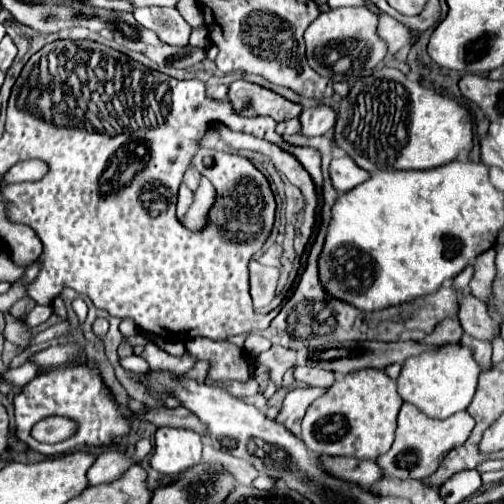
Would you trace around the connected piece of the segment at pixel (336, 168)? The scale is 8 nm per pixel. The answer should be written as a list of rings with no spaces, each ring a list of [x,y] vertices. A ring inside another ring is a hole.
[[[339,156],[339,158],[331,160],[329,176],[331,176],[331,184],[335,186],[335,190],[339,194],[343,194],[343,192],[349,192],[351,188],[355,188],[357,184],[365,182],[369,178],[369,172],[355,166],[355,162],[349,156]]]

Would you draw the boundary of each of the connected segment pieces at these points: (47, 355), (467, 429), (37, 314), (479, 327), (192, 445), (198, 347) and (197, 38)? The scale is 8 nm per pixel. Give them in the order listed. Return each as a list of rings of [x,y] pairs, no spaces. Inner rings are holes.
[[[73,344],[67,346],[49,346],[47,350],[35,354],[31,360],[37,362],[43,368],[49,368],[51,372],[45,372],[31,380],[27,386],[19,390],[15,396],[15,422],[17,422],[17,438],[25,442],[29,448],[53,456],[53,454],[65,454],[73,452],[75,448],[81,446],[101,446],[101,444],[111,444],[115,436],[125,436],[129,432],[129,422],[121,416],[119,404],[111,396],[111,392],[103,386],[99,372],[91,370],[89,366],[75,366],[75,368],[63,368],[63,362],[73,360],[83,356],[79,348]],[[49,416],[65,416],[69,420],[77,422],[77,430],[71,438],[59,442],[59,444],[43,444],[35,442],[31,438],[31,428]]]
[[[403,402],[397,416],[397,432],[395,432],[393,446],[387,454],[379,456],[377,462],[379,466],[383,466],[383,472],[389,478],[427,478],[439,468],[439,462],[445,458],[449,450],[461,446],[469,438],[473,426],[475,420],[465,410],[445,420],[435,420],[425,416],[415,404]]]
[[[35,306],[27,316],[25,316],[25,322],[33,328],[37,326],[37,322],[47,322],[51,316],[51,308],[49,306]]]
[[[467,294],[461,298],[461,306],[459,306],[459,320],[463,330],[477,338],[477,340],[485,340],[485,342],[493,342],[493,338],[497,336],[499,328],[497,324],[491,320],[491,316],[487,314],[487,308],[481,300],[477,300],[475,296]]]
[[[157,428],[155,454],[151,466],[167,476],[175,476],[201,462],[201,436],[189,428]]]
[[[191,338],[185,344],[187,352],[197,360],[207,360],[211,364],[209,378],[215,382],[225,380],[249,380],[247,360],[243,360],[243,348],[227,340],[209,340],[209,338]]]
[[[203,28],[203,30],[193,30],[193,34],[191,34],[191,40],[189,40],[189,44],[191,46],[197,46],[197,48],[209,48],[209,38],[207,38],[207,30]]]

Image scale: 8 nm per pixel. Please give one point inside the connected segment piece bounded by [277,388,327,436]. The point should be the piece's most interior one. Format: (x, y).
(296, 403)

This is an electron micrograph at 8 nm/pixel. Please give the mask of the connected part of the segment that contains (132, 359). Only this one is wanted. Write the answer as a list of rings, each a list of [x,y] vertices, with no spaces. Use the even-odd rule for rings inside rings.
[[[135,354],[121,358],[120,364],[126,370],[135,372],[138,375],[143,375],[151,370],[149,364],[147,364],[143,358]]]

